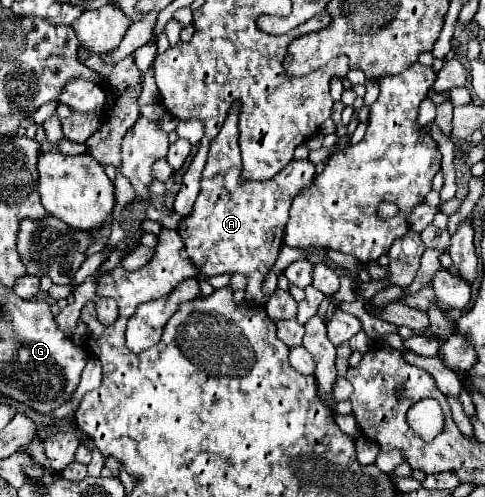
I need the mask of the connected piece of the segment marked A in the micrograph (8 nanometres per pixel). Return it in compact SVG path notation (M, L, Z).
M232 110L220 134L210 144L208 162L202 172L202 192L194 204L192 214L180 220L178 234L184 240L192 264L200 272L208 276L218 276L226 272L244 274L248 278L246 288L248 304L254 302L262 306L266 302L262 294L262 280L270 272L282 248L284 226L288 222L292 198L296 196L296 192L304 190L312 182L316 168L308 160L292 160L284 170L280 170L270 180L264 182L242 180L236 112L238 110Z

